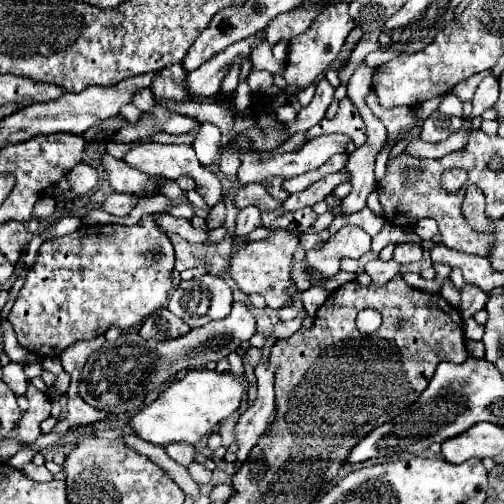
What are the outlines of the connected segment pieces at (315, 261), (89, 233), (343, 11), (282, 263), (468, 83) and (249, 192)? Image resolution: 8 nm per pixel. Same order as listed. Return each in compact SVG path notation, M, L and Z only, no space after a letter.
M358 225L342 227L322 249L312 249L306 255L308 267L320 269L322 277L332 277L338 273L338 261L342 257L360 259L370 251L370 235Z
M144 215L136 225L82 225L70 235L44 241L38 249L36 263L28 271L8 321L12 323L18 343L38 355L58 355L82 339L104 335L112 325L128 329L166 305L172 287L174 249L168 235L158 227L158 215Z
M336 5L336 7L324 9L302 35L298 35L290 41L286 71L284 71L286 83L294 85L298 89L306 89L310 83L320 79L322 73L330 67L330 63L340 53L340 49L342 49L348 33L352 31L352 27L354 27L354 21L348 15L348 5Z
M274 229L270 237L250 243L246 249L242 249L238 255L232 257L230 275L246 295L258 293L266 299L268 307L280 309L290 301L288 285L292 283L292 261L296 247L298 235L292 235L288 229Z
M478 73L478 75L474 75L474 77L468 77L468 79L460 81L460 83L450 91L450 95L456 95L460 101L472 101L474 91L476 91L476 87L480 85L480 81L482 81L484 77L486 77L486 73Z
M244 185L240 187L238 195L234 197L234 205L238 209L244 209L248 205L254 205L258 207L262 213L264 211L276 211L276 209L282 209L281 201L278 201L262 187L262 185Z

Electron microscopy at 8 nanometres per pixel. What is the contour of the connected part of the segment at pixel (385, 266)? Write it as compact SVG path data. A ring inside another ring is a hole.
M368 261L364 265L364 271L370 275L370 279L376 283L376 285L386 285L396 273L400 273L400 265L394 263L394 261Z

